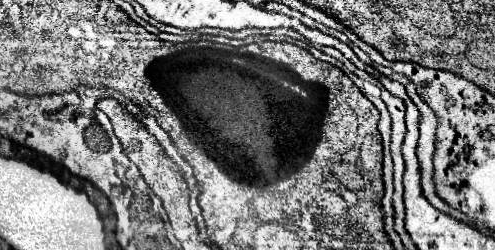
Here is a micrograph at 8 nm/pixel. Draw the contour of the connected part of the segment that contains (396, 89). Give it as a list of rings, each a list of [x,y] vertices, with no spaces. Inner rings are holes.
[[[381,74],[381,84],[385,86],[385,90],[387,92],[391,92],[393,96],[397,96],[397,98],[401,98],[403,102],[407,102],[407,100],[411,100],[409,96],[407,96],[407,92],[405,92],[405,88],[403,88],[403,84],[399,84],[399,82],[393,82],[393,80],[389,80],[389,78],[385,78],[383,74]]]

